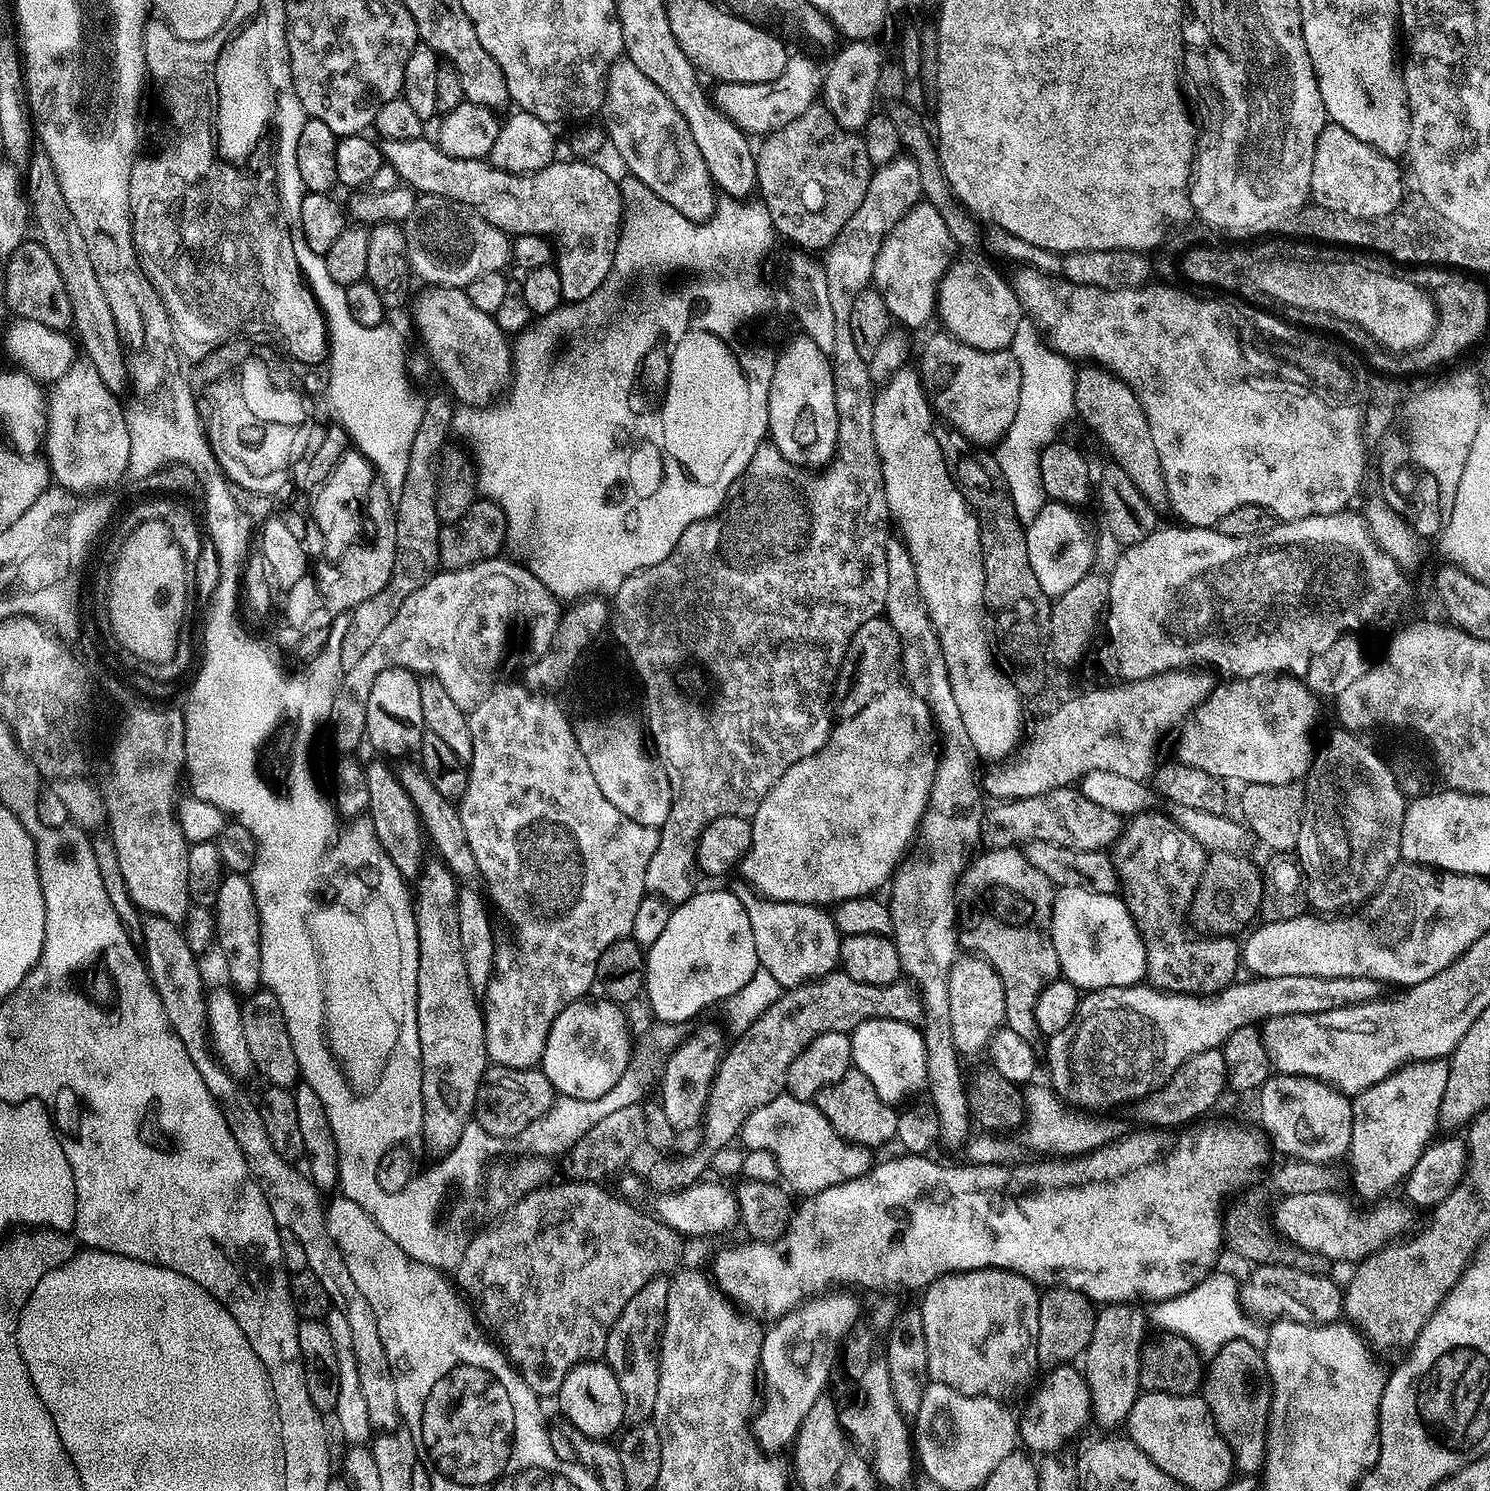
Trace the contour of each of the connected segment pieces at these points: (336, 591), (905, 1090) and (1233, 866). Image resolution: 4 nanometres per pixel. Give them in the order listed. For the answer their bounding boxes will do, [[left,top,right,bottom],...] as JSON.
[[323,478,396,614],[850,1020,928,1106],[1190,851,1264,938]]

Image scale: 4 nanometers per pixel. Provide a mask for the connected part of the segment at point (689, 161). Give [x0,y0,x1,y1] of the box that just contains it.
[602,57,718,223]

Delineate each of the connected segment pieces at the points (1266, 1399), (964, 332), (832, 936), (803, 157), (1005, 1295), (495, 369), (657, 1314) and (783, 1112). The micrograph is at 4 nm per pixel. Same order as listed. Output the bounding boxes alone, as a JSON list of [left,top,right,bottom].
[[1202,1340,1272,1473],[936,259,1022,352],[744,894,842,989],[755,102,874,250],[918,1268,1040,1402],[410,286,512,406],[602,1276,668,1425],[738,1094,874,1198]]

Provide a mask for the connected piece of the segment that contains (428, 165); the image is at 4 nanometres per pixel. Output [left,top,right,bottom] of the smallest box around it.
[382,138,624,302]

